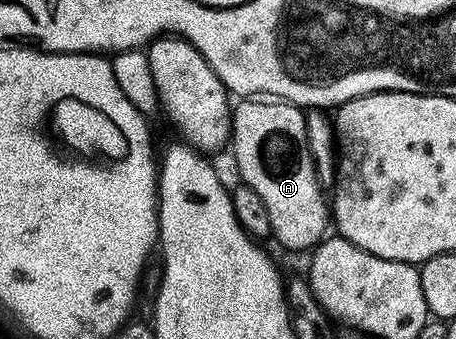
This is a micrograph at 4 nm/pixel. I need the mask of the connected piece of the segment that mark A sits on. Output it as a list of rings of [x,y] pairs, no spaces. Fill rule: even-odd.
[[[243,99],[233,109],[231,119],[230,148],[235,148],[235,165],[239,168],[242,184],[253,187],[269,211],[271,237],[279,240],[287,249],[307,249],[324,240],[329,229],[329,205],[323,202],[323,193],[318,175],[315,173],[314,159],[306,139],[305,113],[298,105],[278,99]]]

